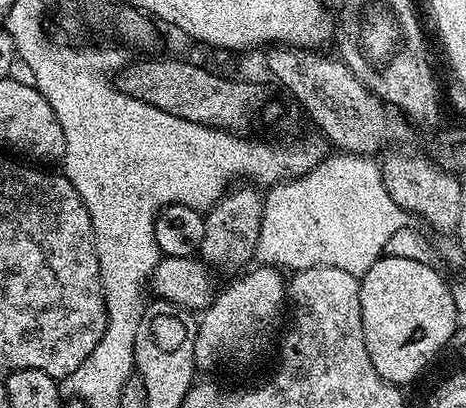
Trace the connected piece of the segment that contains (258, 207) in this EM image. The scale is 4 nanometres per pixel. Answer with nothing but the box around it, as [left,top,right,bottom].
[200,185,264,273]

